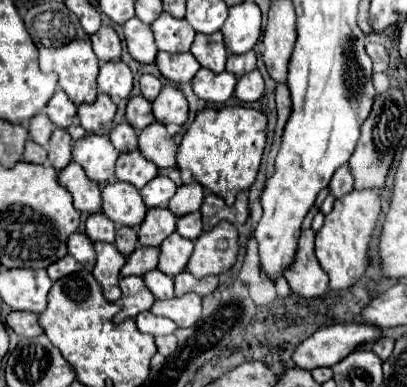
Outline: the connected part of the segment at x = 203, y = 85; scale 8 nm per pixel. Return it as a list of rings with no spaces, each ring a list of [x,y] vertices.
[[[201,68],[195,78],[191,80],[193,84],[193,92],[207,102],[227,102],[235,90],[237,78],[231,76],[231,72],[221,72],[215,74],[207,68]]]

